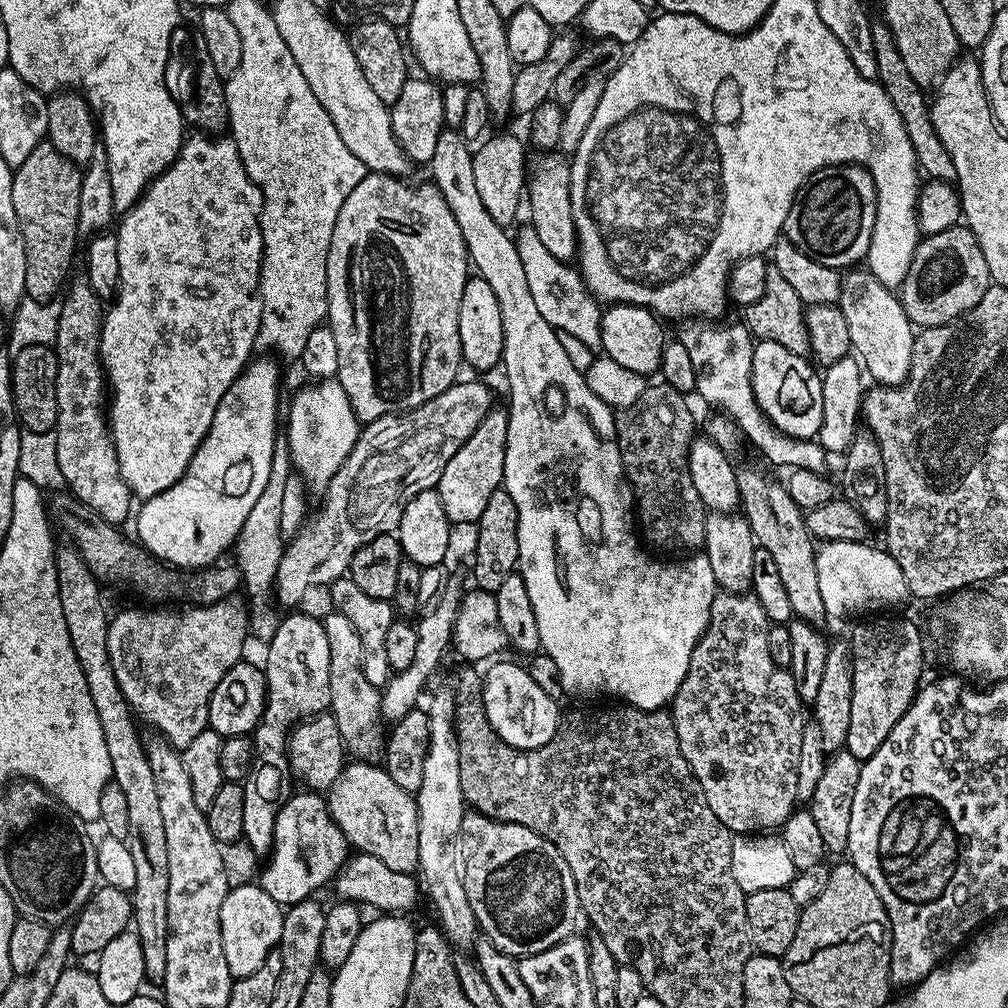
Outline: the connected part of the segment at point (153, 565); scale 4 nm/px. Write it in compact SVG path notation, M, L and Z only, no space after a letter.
M63 495L56 496L53 500L51 497L46 507L55 527L59 531L61 528L68 535L65 537L76 545L86 566L90 566L90 570L97 578L121 576L130 587L137 588L148 600L188 600L184 602L213 604L219 600L225 600L228 596L237 595L241 591L242 579L235 563L221 563L219 566L209 566L203 570L173 570L169 565L149 556L139 543L119 536L116 533L119 531L113 525L107 524L103 518L94 515L75 496Z

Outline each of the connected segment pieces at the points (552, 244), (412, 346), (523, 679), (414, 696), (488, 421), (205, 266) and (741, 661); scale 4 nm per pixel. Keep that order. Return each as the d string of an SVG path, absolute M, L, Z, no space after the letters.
M540 150L532 155L529 155L526 160L526 216L528 212L529 218L532 219L530 228L555 258L565 262L575 261L578 249L574 216L570 206L572 165L556 150Z
M368 172L350 190L346 202L342 202L342 210L338 210L338 222L334 222L334 234L330 238L330 254L326 258L326 286L328 287L327 327L334 334L334 343L338 346L338 370L335 379L340 381L342 390L350 398L350 406L356 419L361 422L377 420L383 416L395 416L401 412L414 410L423 403L442 394L444 390L455 384L462 369L462 342L458 338L458 306L462 306L462 290L470 275L470 261L466 242L462 242L462 230L458 230L458 222L454 222L454 214L450 214L450 206L446 206L446 198L437 190L435 184L407 184L407 179L398 176L387 176L385 172Z
M523 663L495 664L482 676L484 709L490 726L498 734L498 738L502 738L502 742L523 752L546 746L546 742L554 738L556 727L562 719L562 708L556 705L559 703L534 683L534 678L530 678Z
M456 574L449 575L446 582L446 590L438 602L438 606L433 612L423 613L416 624L418 634L418 651L414 654L414 662L406 670L395 673L384 685L380 694L380 714L385 721L395 722L401 720L412 708L421 703L420 695L424 692L424 687L428 684L428 676L436 672L436 667L440 664L440 659L444 656L444 651L449 651L452 643L452 631L456 614L460 609L460 599L466 591L464 580Z
M493 406L478 428L458 446L458 454L446 462L446 470L442 470L442 478L438 491L442 498L442 510L446 510L446 518L453 525L475 525L482 518L482 510L486 510L486 502L490 494L494 494L504 482L506 466L506 430L508 429L508 410L504 406Z
M189 135L181 144L180 153L176 156L174 163L145 188L139 200L136 201L136 205L127 209L119 217L120 225L118 225L119 220L115 225L117 228L114 228L114 235L118 250L118 280L114 285L116 301L109 308L107 305L100 321L100 362L107 387L110 389L110 399L106 404L108 430L112 433L112 445L118 458L118 470L133 497L141 501L162 494L162 490L170 490L170 486L174 486L174 482L178 482L178 478L186 474L190 466L190 458L194 458L198 446L210 430L210 422L214 422L214 410L218 410L218 402L222 402L222 394L230 390L230 386L253 359L256 335L262 318L260 267L264 243L260 229L260 215L264 209L264 199L260 193L260 187L246 174L236 144L227 135L192 135Z
M717 591L714 602L710 606L708 625L704 633L701 634L699 642L694 646L694 654L690 658L686 678L682 678L682 686L678 686L678 694L674 694L670 705L672 721L678 734L678 746L682 750L682 758L686 758L694 778L698 778L698 786L702 786L702 794L706 794L706 802L710 802L710 810L714 810L714 814L718 814L718 822L722 822L722 826L726 826L728 831L733 834L764 834L769 830L779 829L786 823L798 804L796 795L799 750L802 747L806 708L798 698L798 690L794 686L792 673L786 668L778 667L774 658L770 658L770 646L766 646L769 627L770 621L766 618L766 610L762 610L756 596L742 592Z

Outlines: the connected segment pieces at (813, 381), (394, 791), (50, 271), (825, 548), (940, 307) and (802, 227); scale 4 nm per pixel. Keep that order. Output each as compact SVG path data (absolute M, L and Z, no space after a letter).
M761 340L753 347L752 389L758 406L778 431L799 440L819 437L822 426L821 377L815 370L805 357L790 354L790 350L778 346L778 342Z
M352 762L326 793L328 813L356 852L369 852L390 870L415 873L418 862L418 810L416 797L402 790L379 763Z
M47 142L34 146L26 157L26 162L12 173L14 178L14 214L18 214L18 226L26 242L26 290L25 297L30 300L51 301L56 291L65 287L64 279L68 276L68 267L72 264L72 255L76 252L78 226L78 194L80 193L81 169L70 163L54 146Z
M825 540L816 548L818 570L818 590L821 591L825 610L829 617L860 616L863 612L876 614L879 608L896 608L910 600L906 586L906 574L902 574L902 566L894 562L894 558L883 547L871 548L868 542L859 540Z
M957 226L921 239L898 295L910 322L923 330L942 326L978 306L991 284L990 266L986 266L986 254L982 254L978 238L974 238L967 226Z
M834 164L818 170L805 182L784 223L783 235L814 262L848 270L865 259L876 234L876 187L874 178L856 164Z

